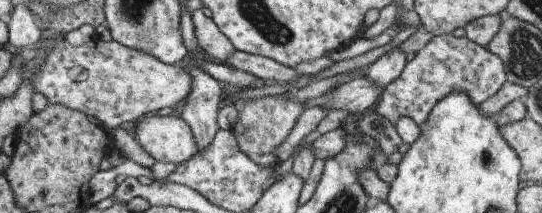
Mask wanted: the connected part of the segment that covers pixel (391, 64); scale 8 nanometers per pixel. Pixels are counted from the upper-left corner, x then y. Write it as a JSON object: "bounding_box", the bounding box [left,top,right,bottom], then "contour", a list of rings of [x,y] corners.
{"bounding_box":[364,47,405,88],"contour":[[[394,47],[365,67],[364,75],[369,81],[375,82],[379,87],[384,88],[400,74],[405,64],[404,53],[398,47]]]}

